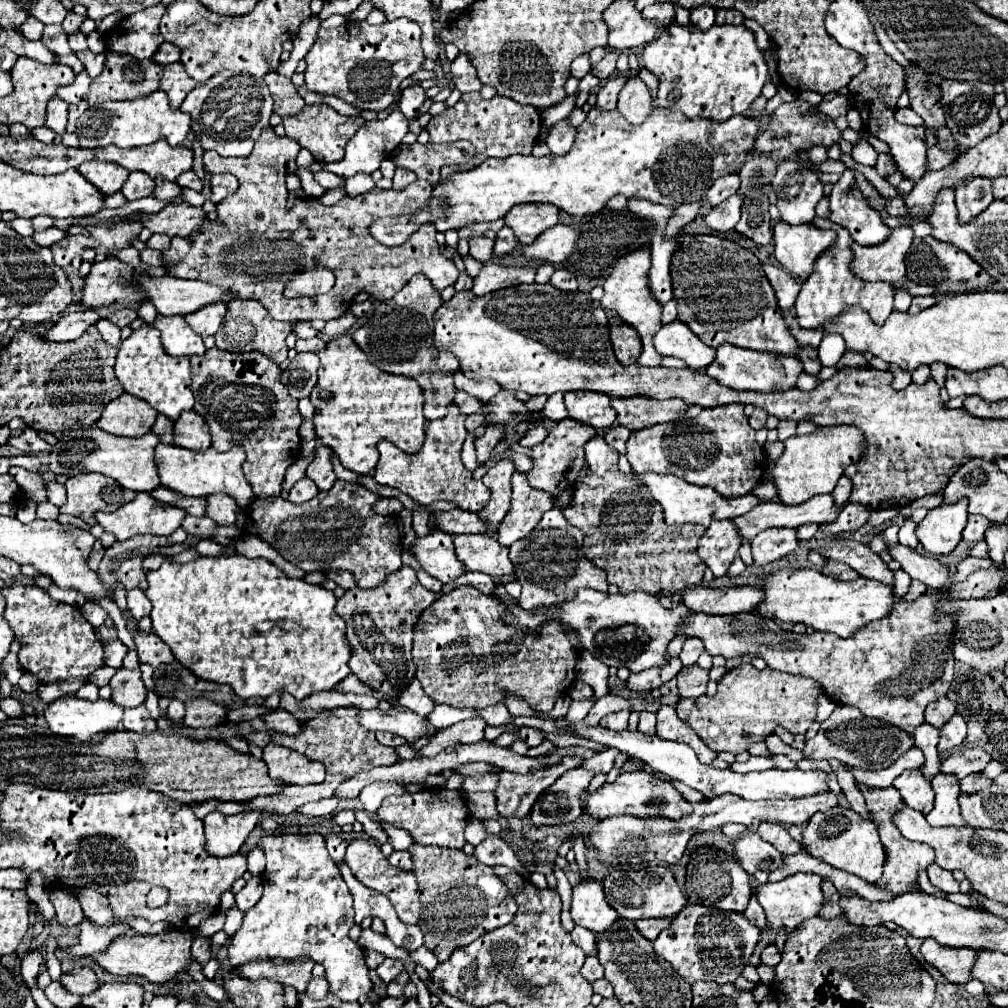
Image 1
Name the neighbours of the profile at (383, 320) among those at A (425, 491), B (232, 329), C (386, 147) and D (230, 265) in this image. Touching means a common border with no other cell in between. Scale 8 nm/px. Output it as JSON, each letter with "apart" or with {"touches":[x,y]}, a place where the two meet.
{"A":{"touches":[443,415]},"B":"apart","C":"apart","D":{"touches":[407,282]}}

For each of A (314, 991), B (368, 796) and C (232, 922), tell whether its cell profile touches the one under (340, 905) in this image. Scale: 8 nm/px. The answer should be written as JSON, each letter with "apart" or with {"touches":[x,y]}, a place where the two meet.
{"A":{"touches":[328,983]},"B":"apart","C":{"touches":[239,927]}}

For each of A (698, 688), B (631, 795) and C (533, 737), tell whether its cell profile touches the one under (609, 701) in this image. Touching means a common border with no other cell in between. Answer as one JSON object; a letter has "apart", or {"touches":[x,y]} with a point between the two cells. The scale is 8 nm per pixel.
{"A":"apart","B":"apart","C":"apart"}

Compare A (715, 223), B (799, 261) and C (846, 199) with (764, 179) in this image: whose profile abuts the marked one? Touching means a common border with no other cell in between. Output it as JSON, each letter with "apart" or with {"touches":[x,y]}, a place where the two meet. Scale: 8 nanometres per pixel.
{"A":{"touches":[740,210]},"B":{"touches":[772,232]},"C":"apart"}

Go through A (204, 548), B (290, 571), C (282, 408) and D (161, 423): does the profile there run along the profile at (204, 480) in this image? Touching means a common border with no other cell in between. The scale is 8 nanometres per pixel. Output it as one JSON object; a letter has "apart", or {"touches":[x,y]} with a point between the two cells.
{"A":"apart","B":"apart","C":{"touches":[241,465]},"D":{"touches":[165,444]}}

